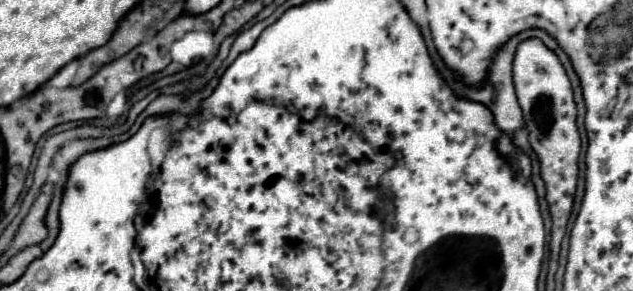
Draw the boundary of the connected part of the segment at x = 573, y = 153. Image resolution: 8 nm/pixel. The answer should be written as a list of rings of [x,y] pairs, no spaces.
[[[537,39],[523,41],[517,47],[515,61],[513,61],[513,83],[517,91],[519,105],[523,109],[523,117],[529,131],[529,143],[539,157],[541,163],[541,177],[547,189],[547,203],[553,219],[551,227],[551,265],[555,265],[559,257],[561,239],[567,229],[567,221],[573,209],[577,175],[579,175],[579,153],[581,153],[581,137],[575,125],[577,107],[573,101],[573,89],[565,75],[565,69],[557,61],[557,55],[541,45]]]

